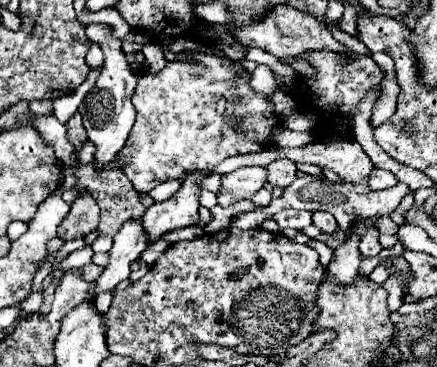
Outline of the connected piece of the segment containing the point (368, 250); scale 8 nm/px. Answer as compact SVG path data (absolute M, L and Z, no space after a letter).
M366 232L360 240L360 252L364 258L378 256L382 252L382 246L378 242L378 232Z

